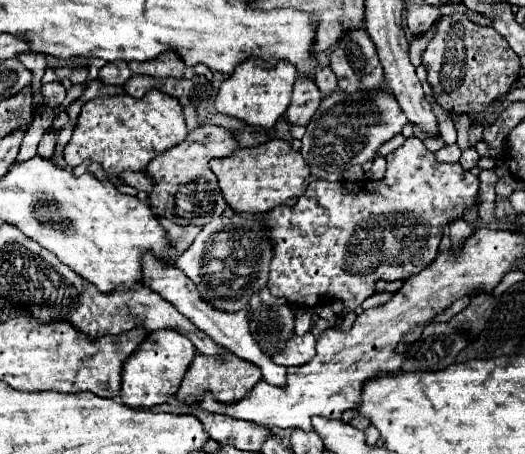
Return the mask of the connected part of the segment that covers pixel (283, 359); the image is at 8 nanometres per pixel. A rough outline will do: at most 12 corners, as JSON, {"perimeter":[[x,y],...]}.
{"perimeter":[[292,336],[276,352],[276,364],[302,366],[314,358],[316,338]]}

